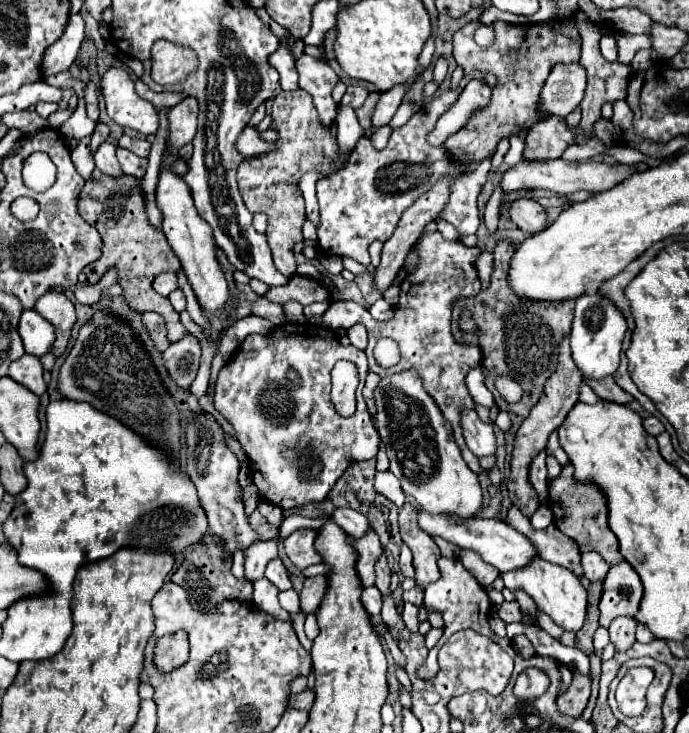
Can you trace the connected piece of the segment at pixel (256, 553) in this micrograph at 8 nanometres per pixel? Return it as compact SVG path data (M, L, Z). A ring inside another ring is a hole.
M281 533L279 539L271 539L271 541L255 541L251 543L251 547L247 547L245 553L245 575L249 581L255 581L259 577L263 577L265 567L271 559L277 559L277 545L283 541L283 537L287 537L285 533Z

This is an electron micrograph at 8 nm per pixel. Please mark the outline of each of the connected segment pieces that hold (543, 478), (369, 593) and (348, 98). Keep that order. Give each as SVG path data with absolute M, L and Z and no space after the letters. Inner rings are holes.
M545 453L537 455L531 463L531 473L529 473L529 481L535 487L541 503L547 503L547 467L545 467Z
M367 587L367 589L363 589L361 601L363 601L363 607L367 609L367 613L369 613L369 615L379 615L379 613L381 613L383 595L381 595L375 587Z
M351 85L351 87L347 87L347 91L345 91L345 95L343 95L343 99L341 99L339 105L343 105L343 107L349 105L353 109L359 109L363 105L363 101L367 99L367 95L369 95L369 91L365 87Z

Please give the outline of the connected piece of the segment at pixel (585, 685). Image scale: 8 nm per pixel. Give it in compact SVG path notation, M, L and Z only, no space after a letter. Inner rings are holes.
M575 673L569 689L557 697L557 707L567 717L581 717L583 709L587 707L589 695L591 695L591 677Z

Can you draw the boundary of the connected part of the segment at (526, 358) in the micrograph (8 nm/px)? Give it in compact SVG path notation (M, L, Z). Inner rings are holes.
M499 241L495 247L495 269L491 275L489 289L481 291L473 297L459 297L453 303L453 319L451 319L451 333L457 343L463 345L479 345L483 353L483 365L491 369L491 375L485 379L489 391L495 397L495 403L501 411L515 413L521 417L527 417L531 407L539 401L545 381L553 375L557 367L559 357L559 343L571 333L573 323L573 309L575 301L563 301L563 303L539 303L521 299L517 295L511 295L511 289L507 287L507 269L509 259L515 253L515 247L509 241ZM461 307L467 307L473 313L473 319L477 327L483 331L483 337L465 335L457 327L457 317ZM497 375L505 375L515 379L523 387L523 397L517 403L507 403L499 393L495 393L493 379Z

